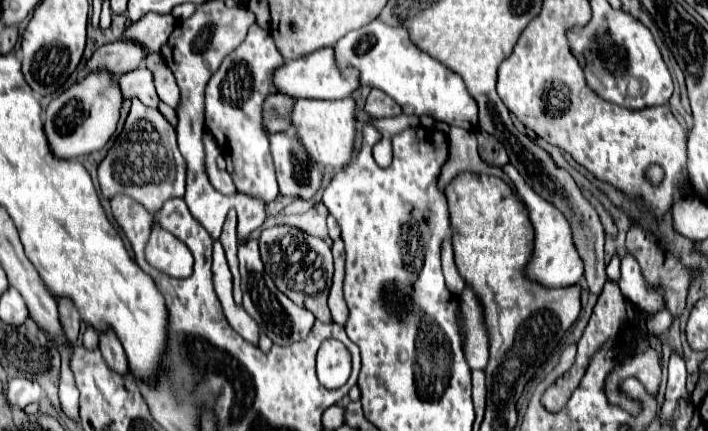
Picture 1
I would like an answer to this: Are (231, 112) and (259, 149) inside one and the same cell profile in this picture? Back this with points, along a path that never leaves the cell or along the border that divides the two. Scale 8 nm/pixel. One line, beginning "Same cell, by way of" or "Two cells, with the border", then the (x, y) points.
Same cell, by way of (246, 139)

